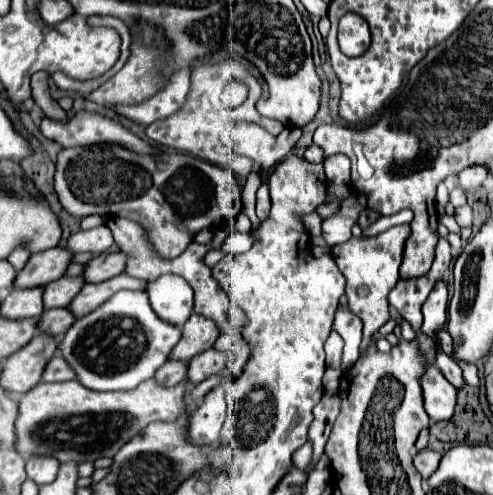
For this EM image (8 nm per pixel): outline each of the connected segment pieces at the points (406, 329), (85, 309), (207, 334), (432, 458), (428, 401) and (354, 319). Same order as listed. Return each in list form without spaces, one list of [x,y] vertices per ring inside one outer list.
[[[391,309],[391,315],[393,315],[393,319],[395,319],[395,321],[401,325],[401,329],[403,329],[403,331],[401,331],[401,337],[403,337],[405,341],[415,341],[415,339],[417,339],[417,333],[411,329],[411,325],[407,325],[407,321],[405,321],[403,317],[399,317],[395,309]]]
[[[117,275],[109,281],[103,283],[89,283],[83,285],[79,295],[75,295],[75,299],[67,305],[67,309],[75,315],[75,317],[83,317],[87,313],[91,313],[93,309],[97,309],[103,301],[107,301],[107,297],[111,297],[111,293],[117,293],[119,289],[145,289],[145,281],[143,279],[135,279],[129,275]]]
[[[193,313],[189,321],[183,325],[181,341],[169,353],[169,359],[187,363],[197,353],[211,349],[217,337],[219,337],[219,329],[215,329],[215,323],[207,317],[199,317]]]
[[[423,449],[415,455],[415,469],[423,475],[423,479],[429,479],[429,475],[439,467],[439,461],[441,461],[441,453]]]
[[[431,363],[425,365],[425,371],[421,375],[421,389],[425,411],[431,421],[447,421],[455,409],[457,389],[449,385],[447,379],[439,373],[439,369]]]
[[[340,307],[333,321],[333,329],[343,337],[345,349],[343,349],[343,371],[349,369],[357,357],[359,357],[359,345],[363,339],[363,323],[359,317],[353,314],[347,307]]]

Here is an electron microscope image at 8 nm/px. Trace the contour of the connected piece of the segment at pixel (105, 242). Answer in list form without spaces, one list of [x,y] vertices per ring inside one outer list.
[[[107,225],[89,229],[89,231],[79,231],[63,243],[63,247],[67,247],[69,251],[93,253],[93,255],[107,251],[111,245],[113,245],[113,237],[111,237],[111,231],[107,229]]]

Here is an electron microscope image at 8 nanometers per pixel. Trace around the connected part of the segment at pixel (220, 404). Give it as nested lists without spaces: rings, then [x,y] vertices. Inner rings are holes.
[[[219,385],[211,389],[199,409],[189,417],[189,441],[195,445],[219,443],[221,427],[229,415],[225,389]]]

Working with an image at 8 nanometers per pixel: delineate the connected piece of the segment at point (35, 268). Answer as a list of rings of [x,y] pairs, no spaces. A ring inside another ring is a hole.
[[[63,247],[31,255],[27,265],[15,275],[13,289],[43,287],[43,285],[63,277],[67,265],[71,263],[71,257],[73,257],[73,253],[69,253]]]

